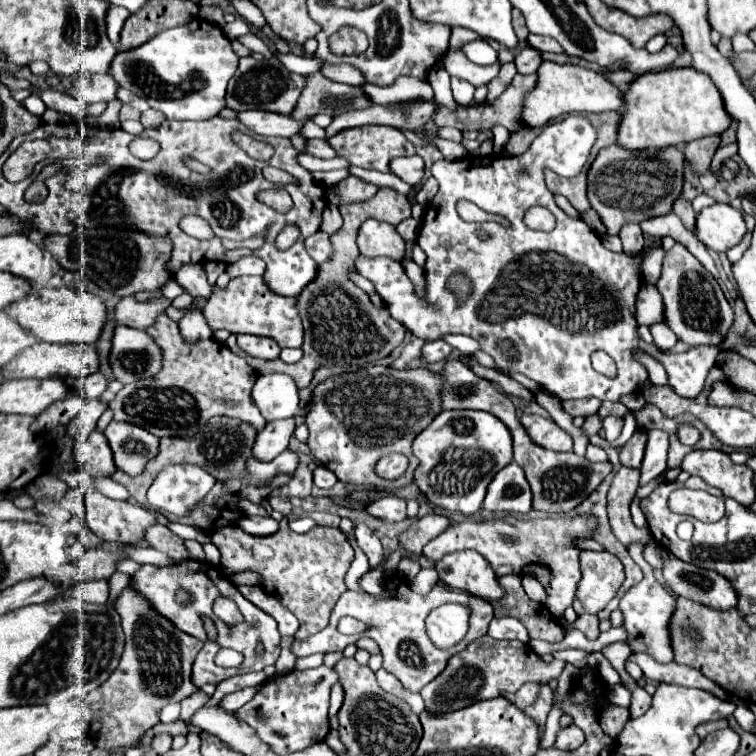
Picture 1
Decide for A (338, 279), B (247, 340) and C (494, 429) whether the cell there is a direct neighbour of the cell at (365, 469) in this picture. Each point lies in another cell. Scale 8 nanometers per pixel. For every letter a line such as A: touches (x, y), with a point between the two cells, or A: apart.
A: touches (357, 368)
B: apart
C: touches (412, 443)

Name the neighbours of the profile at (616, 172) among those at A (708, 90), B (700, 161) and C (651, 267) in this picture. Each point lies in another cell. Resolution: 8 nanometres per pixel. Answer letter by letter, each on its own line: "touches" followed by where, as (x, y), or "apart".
A: touches (645, 148)
B: touches (683, 154)
C: apart

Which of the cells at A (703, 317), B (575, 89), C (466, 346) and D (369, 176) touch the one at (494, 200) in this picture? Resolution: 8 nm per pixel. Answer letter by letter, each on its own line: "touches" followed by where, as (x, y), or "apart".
A: touches (705, 344)
B: touches (549, 121)
C: touches (465, 335)
D: apart

